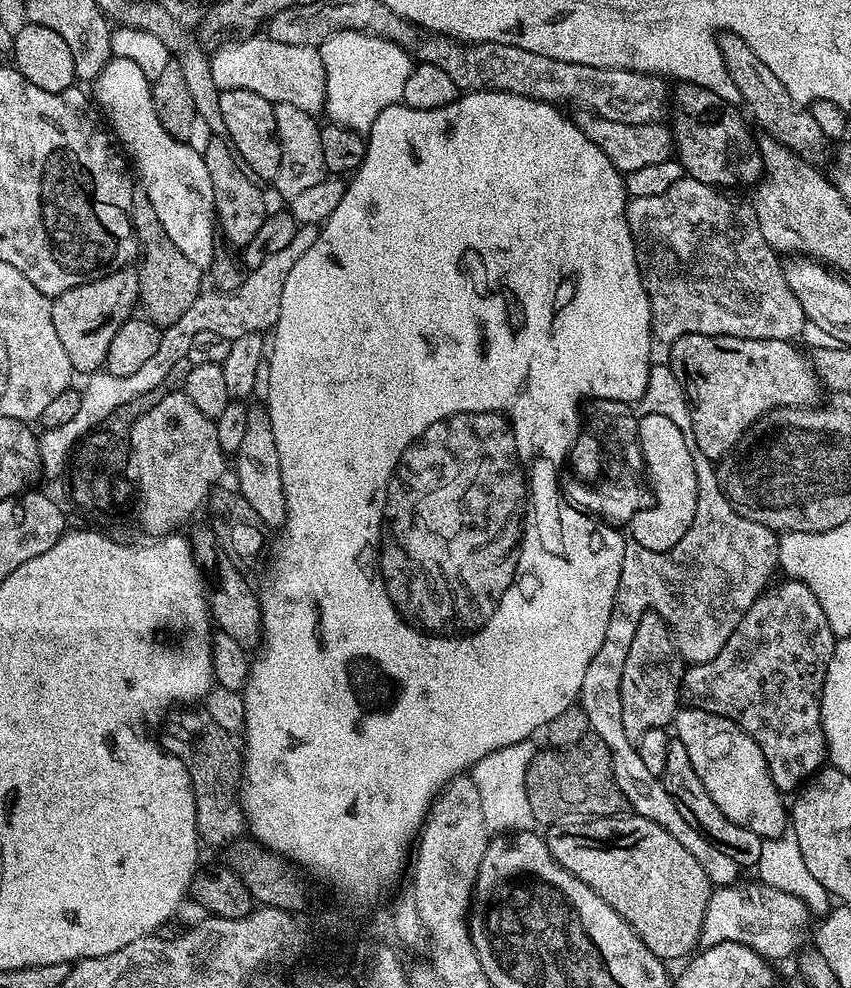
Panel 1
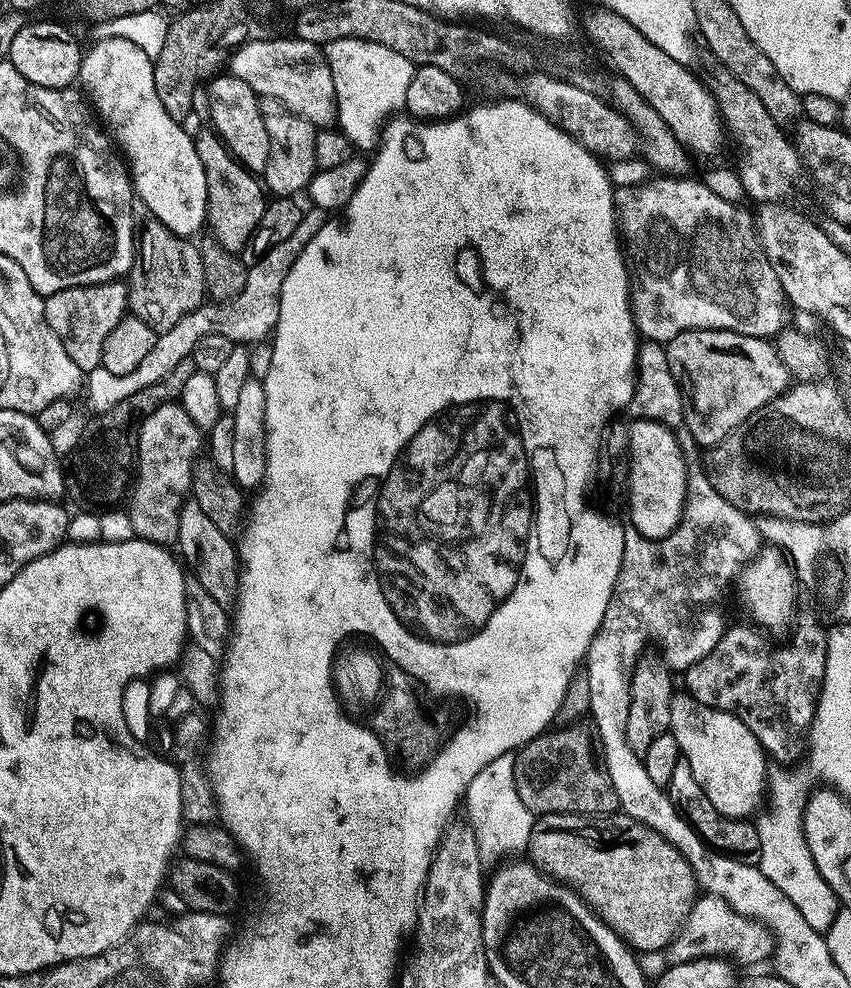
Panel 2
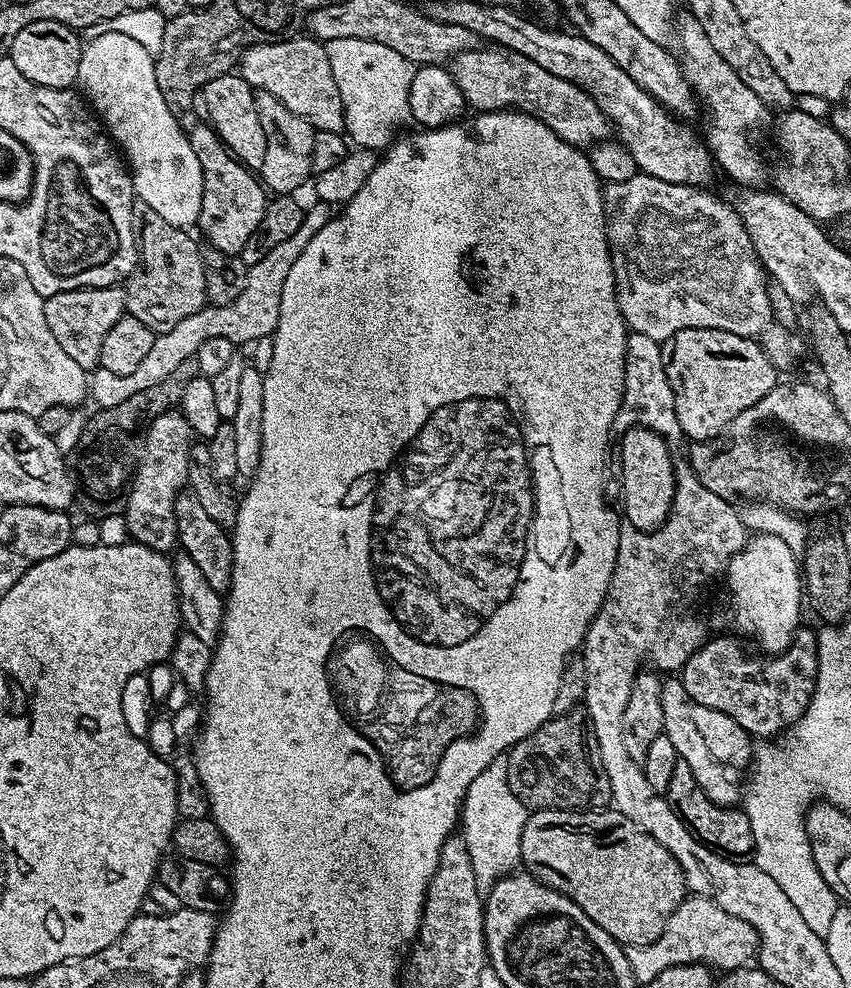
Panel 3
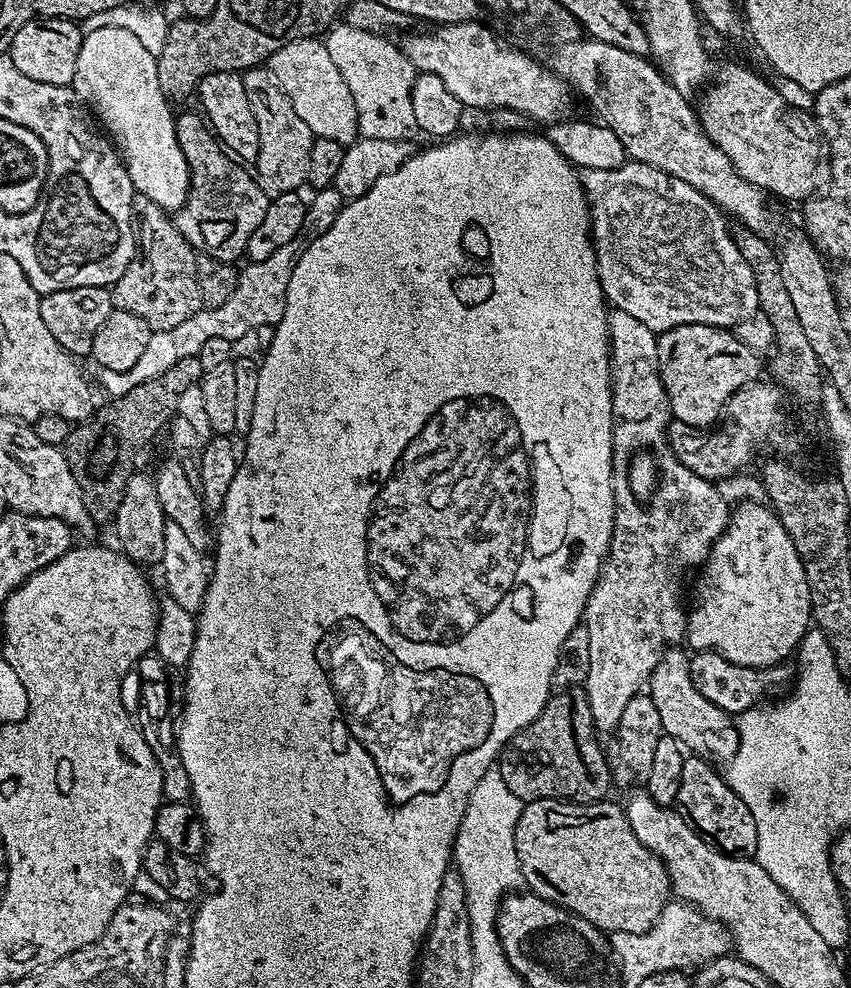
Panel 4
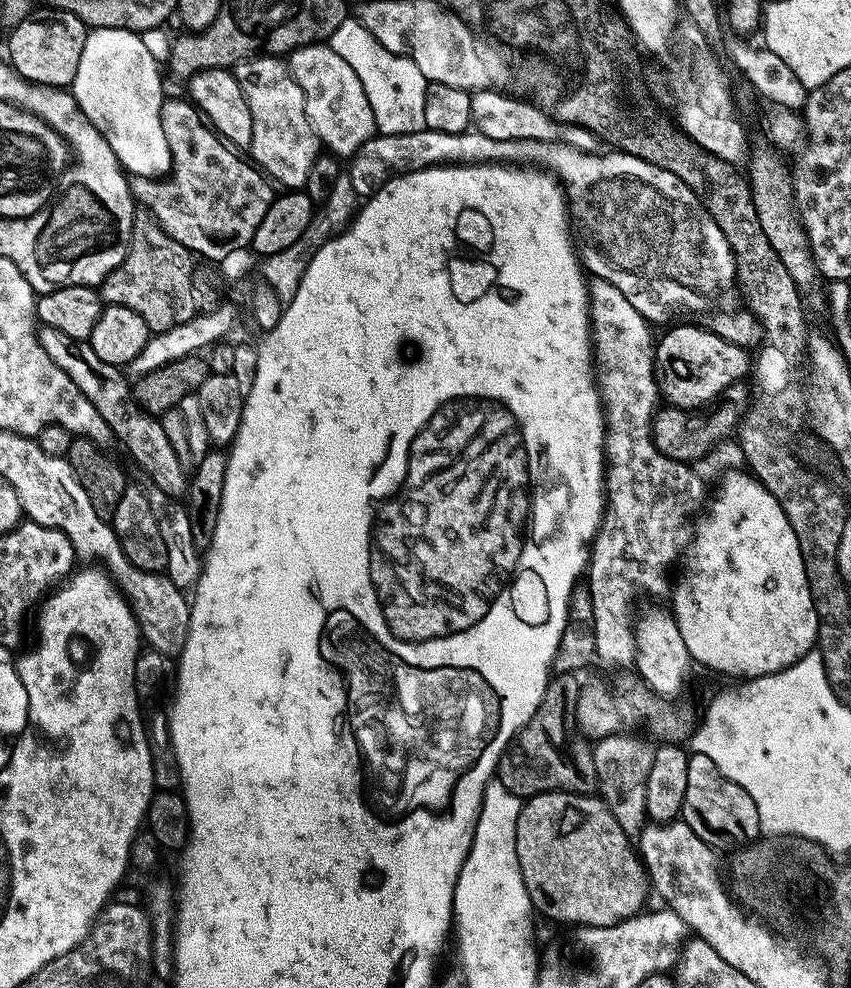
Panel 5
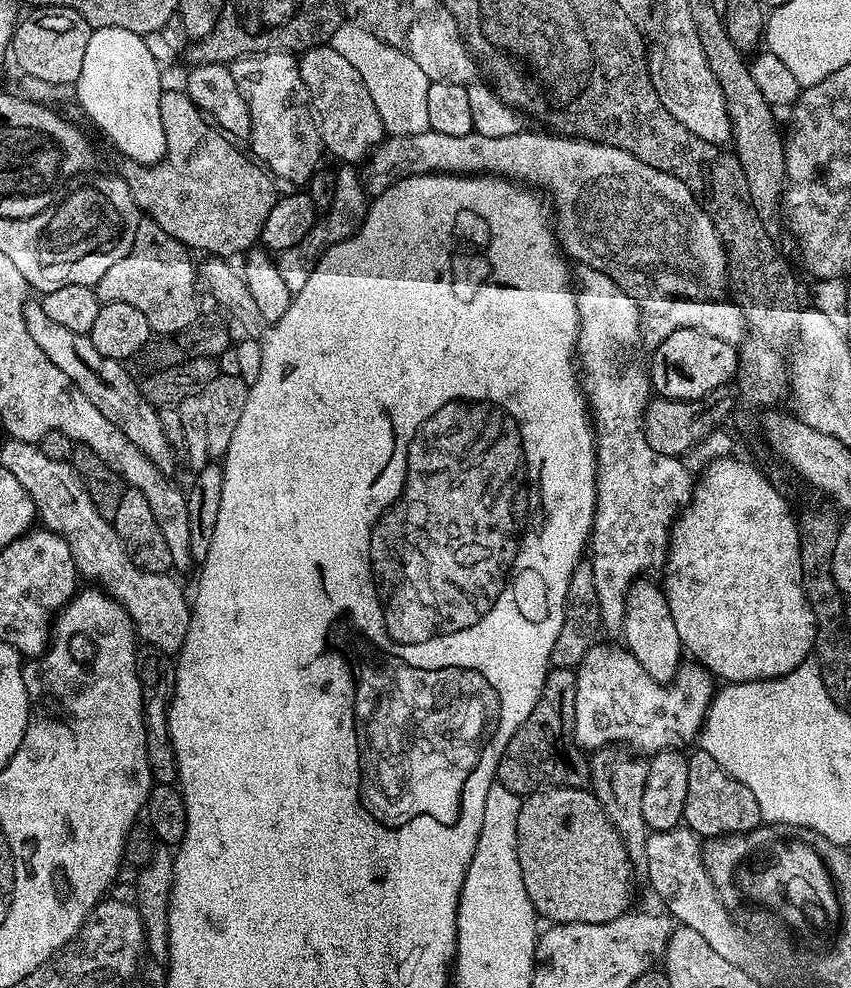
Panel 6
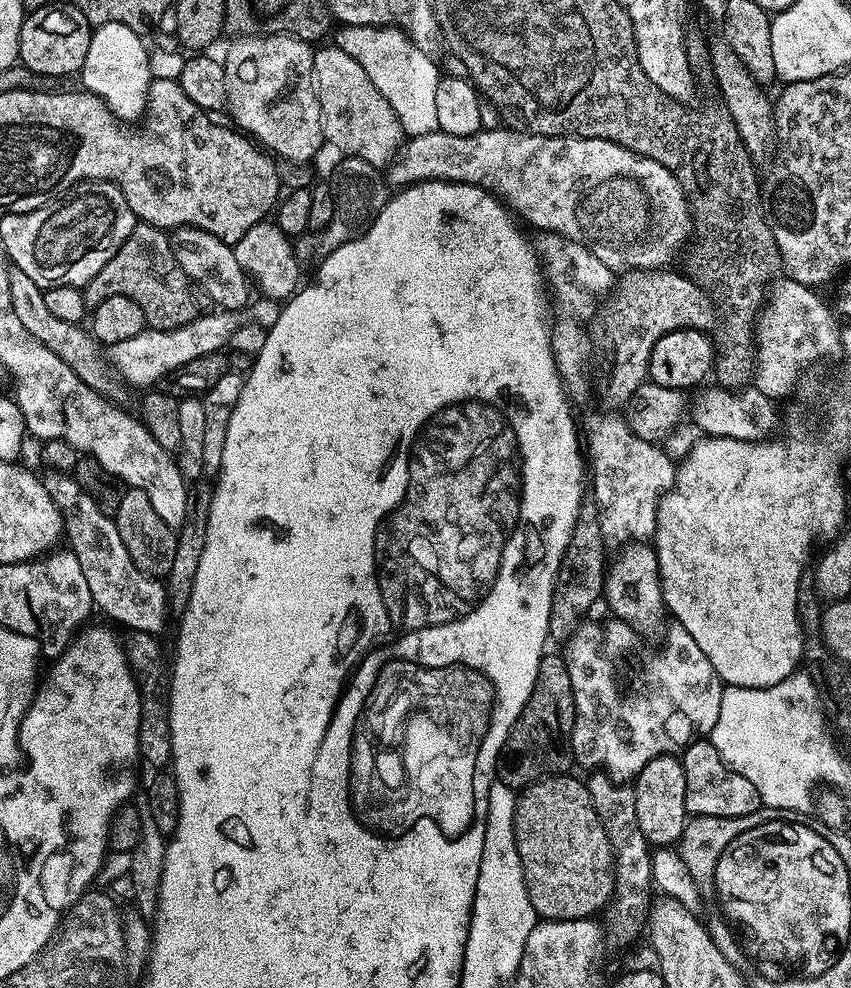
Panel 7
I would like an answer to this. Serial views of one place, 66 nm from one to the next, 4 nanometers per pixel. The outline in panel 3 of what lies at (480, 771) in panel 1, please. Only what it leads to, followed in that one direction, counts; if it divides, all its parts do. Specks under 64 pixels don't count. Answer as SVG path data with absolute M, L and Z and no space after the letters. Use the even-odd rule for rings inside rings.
M507 759L490 762L490 766L470 782L470 790L466 790L462 801L462 835L480 889L490 890L497 880L517 871L521 863L520 839L529 815L529 809L518 802L518 794L510 790Z

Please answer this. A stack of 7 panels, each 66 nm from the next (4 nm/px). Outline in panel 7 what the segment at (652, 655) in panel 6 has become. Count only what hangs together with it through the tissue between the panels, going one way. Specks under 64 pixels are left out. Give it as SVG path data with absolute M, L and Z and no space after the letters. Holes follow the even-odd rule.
M629 542L619 549L616 561L607 565L604 574L604 591L602 593L603 603L608 603L608 608L612 611L611 615L619 620L621 624L627 624L633 633L640 636L661 635L665 627L666 609L664 606L664 595L660 585L660 567L656 557L656 549L648 542Z

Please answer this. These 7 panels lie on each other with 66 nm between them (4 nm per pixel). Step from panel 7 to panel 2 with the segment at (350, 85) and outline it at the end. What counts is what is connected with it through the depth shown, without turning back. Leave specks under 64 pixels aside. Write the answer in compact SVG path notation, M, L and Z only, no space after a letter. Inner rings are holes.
M289 38L289 40L249 40L241 44L230 56L231 75L242 78L246 86L255 90L261 98L271 98L285 104L295 116L308 120L317 126L328 126L336 120L336 95L334 94L334 78L330 74L328 59L324 57L324 48L319 44L311 44L305 40Z

